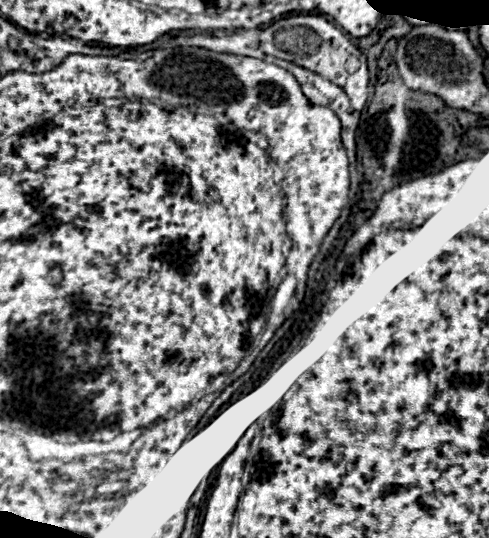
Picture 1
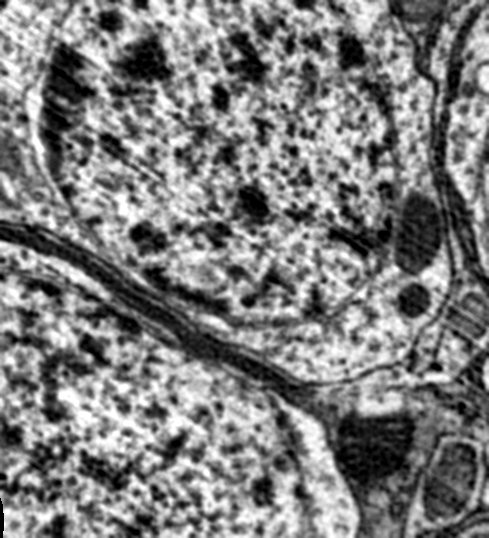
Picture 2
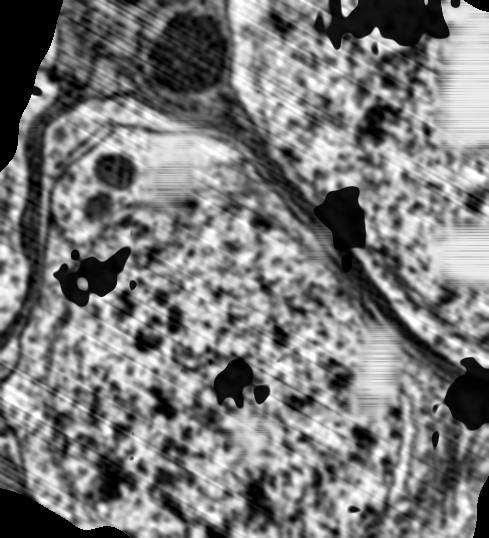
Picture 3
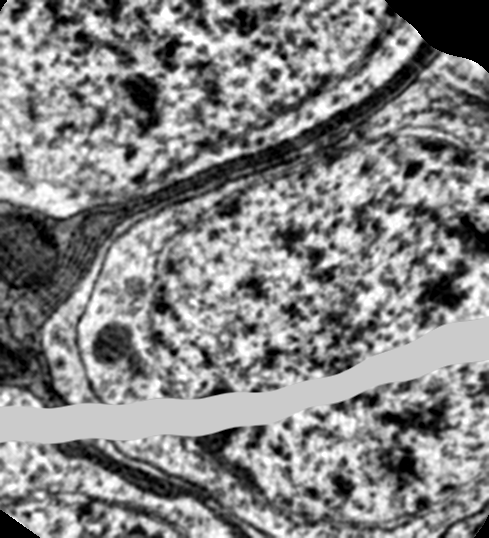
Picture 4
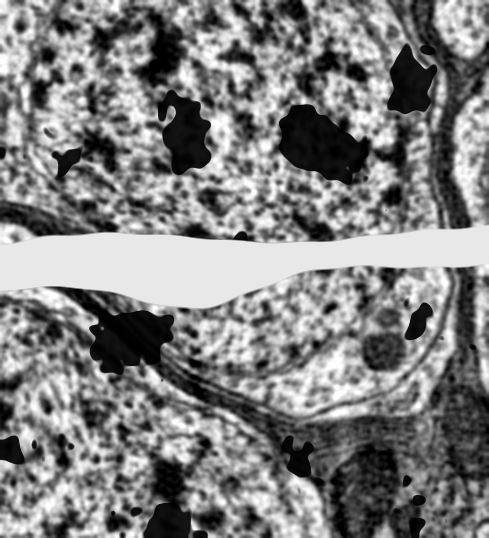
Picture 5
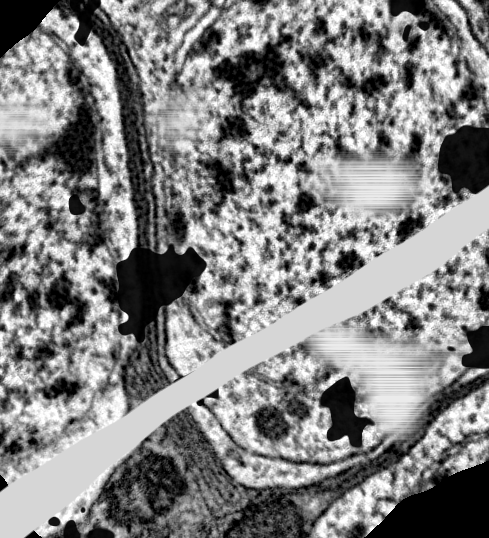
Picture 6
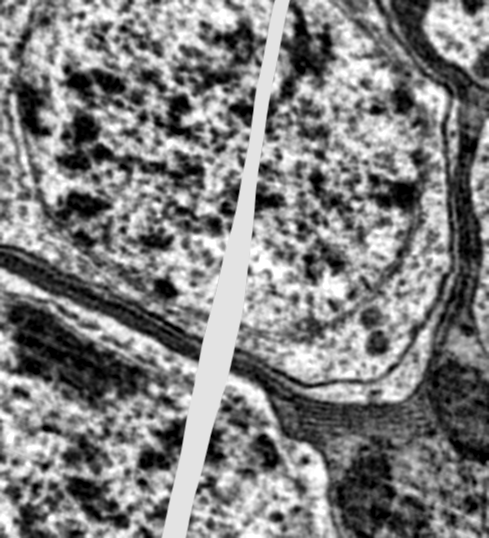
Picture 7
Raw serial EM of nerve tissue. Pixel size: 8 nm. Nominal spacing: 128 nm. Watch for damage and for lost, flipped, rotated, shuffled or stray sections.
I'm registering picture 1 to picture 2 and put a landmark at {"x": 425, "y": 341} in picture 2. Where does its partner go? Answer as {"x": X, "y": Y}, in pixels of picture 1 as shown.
{"x": 327, "y": 92}

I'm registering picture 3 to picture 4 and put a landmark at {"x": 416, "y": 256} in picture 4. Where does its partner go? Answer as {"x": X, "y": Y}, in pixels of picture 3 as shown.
{"x": 284, "y": 439}

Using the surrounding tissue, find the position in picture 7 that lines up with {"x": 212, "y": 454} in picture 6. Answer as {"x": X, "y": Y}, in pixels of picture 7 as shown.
{"x": 379, "y": 405}

